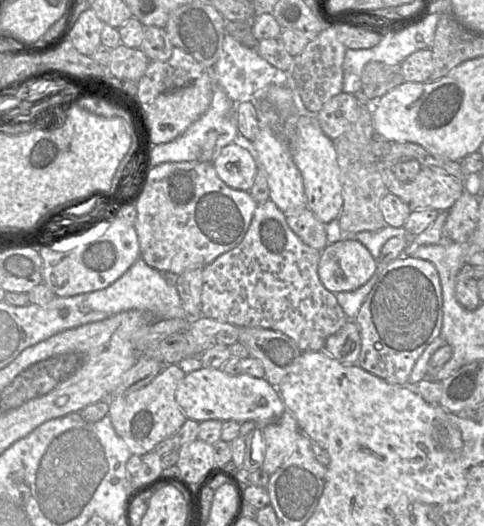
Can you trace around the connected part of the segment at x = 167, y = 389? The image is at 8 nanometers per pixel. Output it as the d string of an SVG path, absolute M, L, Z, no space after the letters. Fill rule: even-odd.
M177 364L167 365L145 387L108 400L111 423L132 454L143 456L153 451L158 443L172 438L188 419L175 399L177 385L185 375Z

